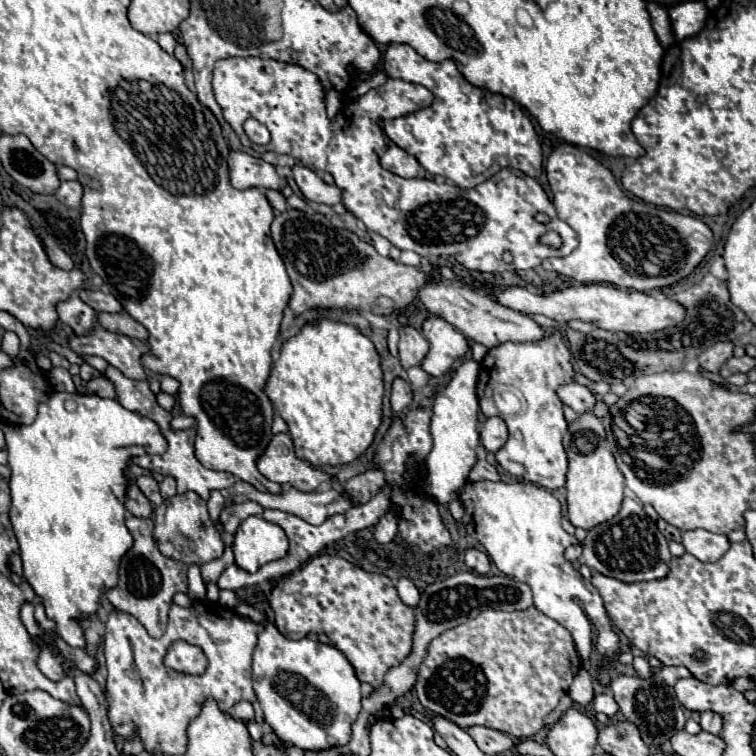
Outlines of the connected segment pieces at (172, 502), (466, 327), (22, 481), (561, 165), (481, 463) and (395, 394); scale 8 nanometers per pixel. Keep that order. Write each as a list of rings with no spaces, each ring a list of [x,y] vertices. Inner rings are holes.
[[[187,491],[181,495],[177,493],[177,495],[165,499],[159,507],[153,509],[153,521],[155,521],[153,537],[155,537],[159,551],[165,557],[177,559],[185,565],[203,565],[203,563],[209,563],[223,555],[225,543],[223,543],[221,535],[217,533],[213,521],[209,519],[205,501],[193,491]]]
[[[433,279],[431,283],[427,283],[421,291],[417,291],[419,301],[431,311],[441,315],[445,321],[449,321],[451,325],[455,325],[461,333],[465,333],[469,339],[485,345],[487,349],[493,349],[505,341],[515,341],[515,343],[537,343],[543,339],[543,329],[531,321],[527,315],[517,313],[513,309],[507,309],[499,303],[495,303],[491,297],[487,297],[485,293],[477,293],[471,287],[465,285],[453,285],[453,283],[445,283],[441,279]]]
[[[55,393],[47,403],[41,403],[33,425],[3,425],[3,433],[7,439],[11,469],[9,521],[19,543],[23,575],[35,595],[43,599],[47,617],[55,621],[57,637],[67,641],[71,647],[85,647],[83,633],[67,633],[65,625],[99,609],[101,595],[107,589],[117,587],[119,561],[133,545],[133,537],[125,527],[123,499],[127,481],[123,471],[135,455],[165,453],[165,437],[157,423],[123,409],[113,399],[69,393]],[[67,399],[77,403],[75,411],[67,411],[63,407]]]
[[[561,143],[557,145],[551,155],[547,157],[547,181],[553,191],[553,205],[557,209],[559,219],[563,219],[577,235],[579,245],[567,257],[549,257],[541,263],[543,269],[555,271],[577,283],[611,283],[621,289],[635,289],[635,291],[651,291],[673,285],[687,277],[711,251],[715,237],[713,231],[699,221],[697,217],[683,215],[669,209],[659,209],[651,203],[631,199],[615,181],[613,173],[603,167],[597,159],[593,159],[581,147]]]
[[[479,459],[477,461],[477,465],[471,469],[469,479],[471,481],[501,481],[497,469],[491,463],[487,463],[485,459]]]
[[[395,379],[393,381],[393,391],[391,391],[391,409],[393,409],[393,413],[405,411],[411,405],[411,399],[413,399],[413,391],[411,391],[409,383],[403,381],[403,379]]]

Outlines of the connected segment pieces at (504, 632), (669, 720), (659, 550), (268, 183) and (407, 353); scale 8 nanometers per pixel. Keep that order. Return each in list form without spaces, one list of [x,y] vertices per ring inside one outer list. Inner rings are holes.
[[[535,607],[527,611],[485,609],[475,619],[443,631],[429,643],[415,693],[421,705],[461,729],[483,725],[523,741],[543,729],[543,719],[569,691],[581,659],[571,633]]]
[[[663,667],[663,669],[655,669],[655,677],[651,681],[643,681],[639,677],[629,677],[629,675],[617,675],[611,683],[611,691],[613,697],[619,705],[619,711],[623,713],[623,717],[637,725],[637,729],[641,731],[641,739],[645,739],[645,745],[649,749],[665,749],[669,751],[669,739],[681,731],[685,727],[685,713],[681,703],[675,697],[673,685],[677,679],[681,677],[691,677],[691,673],[685,667]]]
[[[625,499],[621,511],[613,519],[587,531],[583,555],[579,557],[579,563],[587,565],[589,569],[625,583],[663,579],[669,573],[669,561],[671,553],[667,539],[659,533],[655,521],[647,517],[641,503],[633,499]]]
[[[229,151],[229,179],[237,189],[285,187],[285,179],[275,173],[273,165],[261,159],[255,159],[243,151]]]
[[[411,325],[399,327],[399,361],[403,365],[403,369],[421,365],[421,361],[425,359],[427,351],[429,351],[429,343],[427,339]]]

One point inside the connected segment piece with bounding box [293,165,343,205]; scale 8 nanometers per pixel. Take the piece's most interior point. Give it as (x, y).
(311, 185)

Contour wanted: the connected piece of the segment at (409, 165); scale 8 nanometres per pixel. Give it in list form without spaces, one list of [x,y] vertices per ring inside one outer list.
[[[391,143],[391,145],[387,147],[387,151],[383,153],[381,165],[383,165],[387,171],[399,175],[399,177],[417,177],[419,171],[421,171],[419,161],[417,161],[413,155],[405,153],[401,147],[393,145],[393,143]]]

